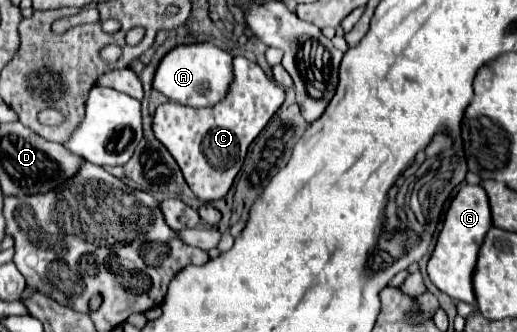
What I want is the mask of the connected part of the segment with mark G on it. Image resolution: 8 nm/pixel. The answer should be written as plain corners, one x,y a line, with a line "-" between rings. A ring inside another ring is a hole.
463,185
457,197
451,201
435,251
427,263
427,273
431,281
451,299
465,301
469,305
477,303
475,291
473,291
473,275
477,267
479,249
491,227
493,227
493,219
491,219
491,207
489,207
489,197
485,189
479,185

